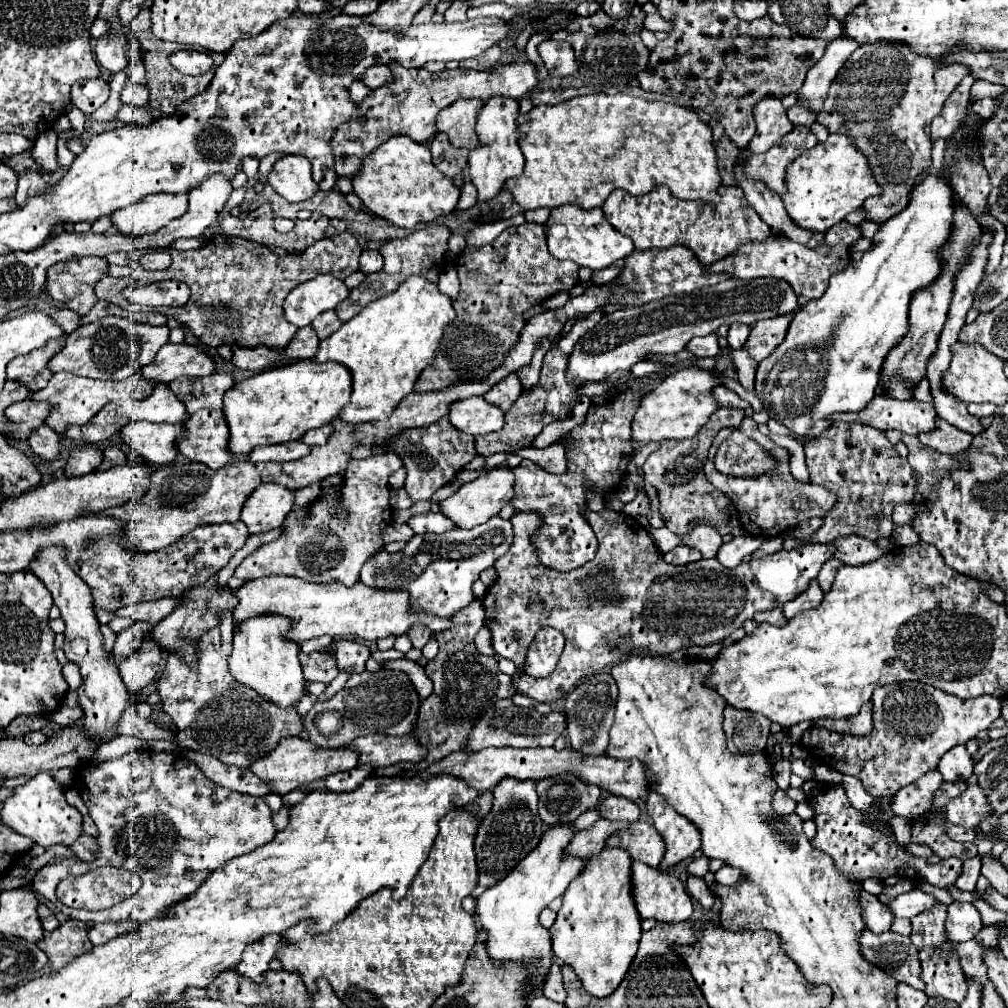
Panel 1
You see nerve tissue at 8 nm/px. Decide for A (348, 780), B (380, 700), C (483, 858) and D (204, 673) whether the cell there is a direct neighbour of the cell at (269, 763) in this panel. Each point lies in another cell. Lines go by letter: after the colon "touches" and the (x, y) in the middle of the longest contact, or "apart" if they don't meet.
A: touches (341, 770)
B: touches (327, 747)
C: apart
D: touches (274, 749)

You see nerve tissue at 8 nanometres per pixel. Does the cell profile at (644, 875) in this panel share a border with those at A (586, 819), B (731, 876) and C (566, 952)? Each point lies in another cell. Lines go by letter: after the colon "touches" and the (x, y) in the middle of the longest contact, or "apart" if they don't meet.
A: apart
B: apart
C: touches (632, 891)

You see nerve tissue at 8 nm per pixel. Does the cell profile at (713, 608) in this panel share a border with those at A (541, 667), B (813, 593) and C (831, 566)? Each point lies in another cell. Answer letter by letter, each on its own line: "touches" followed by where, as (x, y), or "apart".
A: touches (558, 657)
B: touches (799, 594)
C: touches (822, 565)

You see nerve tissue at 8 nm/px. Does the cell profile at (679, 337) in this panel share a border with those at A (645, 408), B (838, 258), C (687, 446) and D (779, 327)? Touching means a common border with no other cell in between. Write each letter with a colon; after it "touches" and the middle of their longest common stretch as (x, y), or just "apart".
A: apart
B: touches (769, 279)
C: apart
D: touches (771, 317)

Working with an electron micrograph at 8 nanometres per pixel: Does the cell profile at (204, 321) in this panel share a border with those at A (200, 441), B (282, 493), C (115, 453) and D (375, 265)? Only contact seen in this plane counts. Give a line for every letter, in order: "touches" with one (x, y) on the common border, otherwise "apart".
A: apart
B: apart
C: apart
D: touches (358, 260)

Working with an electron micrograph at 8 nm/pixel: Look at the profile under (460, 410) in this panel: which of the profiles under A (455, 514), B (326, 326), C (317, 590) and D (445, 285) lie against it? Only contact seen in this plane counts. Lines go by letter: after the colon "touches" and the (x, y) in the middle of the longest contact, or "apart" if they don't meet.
A: apart
B: apart
C: apart
D: apart

